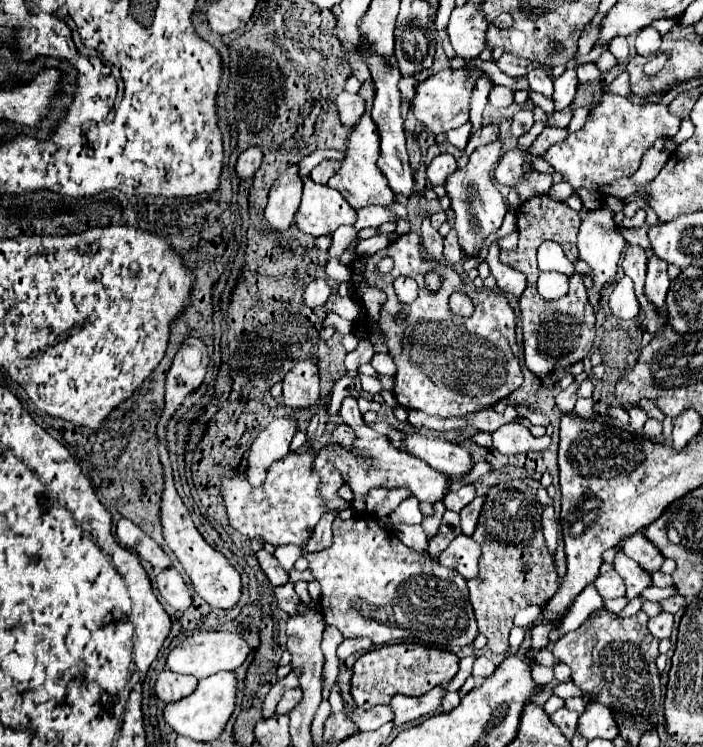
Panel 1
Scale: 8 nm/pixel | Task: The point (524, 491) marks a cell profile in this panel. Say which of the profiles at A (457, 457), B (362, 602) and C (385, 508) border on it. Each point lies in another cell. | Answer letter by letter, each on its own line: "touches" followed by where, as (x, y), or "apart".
A: apart
B: touches (473, 611)
C: apart

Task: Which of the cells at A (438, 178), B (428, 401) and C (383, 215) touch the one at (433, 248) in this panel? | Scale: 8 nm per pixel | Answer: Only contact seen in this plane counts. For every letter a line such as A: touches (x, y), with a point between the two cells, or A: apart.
A: apart
B: touches (424, 254)
C: apart

